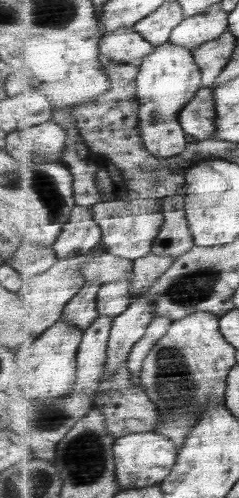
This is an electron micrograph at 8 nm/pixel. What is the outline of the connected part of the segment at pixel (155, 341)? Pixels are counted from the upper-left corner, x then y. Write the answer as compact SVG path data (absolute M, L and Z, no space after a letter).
M158 316L153 319L147 329L146 336L134 346L131 353L129 364L131 372L134 374L134 381L142 386L142 367L150 352L159 345L159 342L167 333L172 330L174 320L168 316Z

